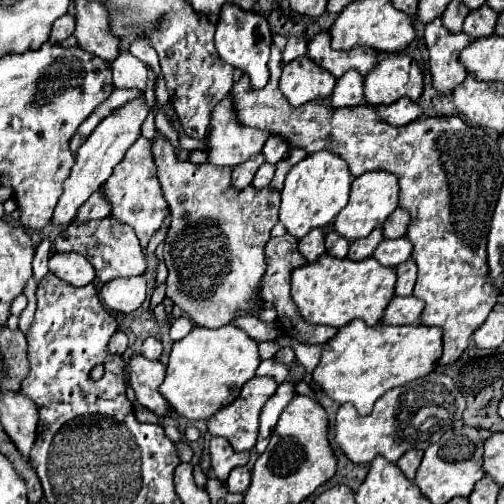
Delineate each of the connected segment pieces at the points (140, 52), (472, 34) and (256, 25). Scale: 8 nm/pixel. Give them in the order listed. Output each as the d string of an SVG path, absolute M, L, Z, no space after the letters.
M143 40L143 42L133 42L131 44L131 48L129 48L129 52L135 56L135 58L139 58L141 62L145 62L151 70L153 70L153 76L155 76L155 80L159 78L159 74L161 74L161 70L159 70L159 58L157 58L157 52L155 50L151 50L149 46L147 46L147 42Z
M487 4L479 10L471 10L463 22L463 32L469 38L481 38L481 36L489 36L495 30L495 20L497 20L497 12L491 10Z
M223 4L215 32L215 48L225 64L231 64L233 68L239 68L243 74L249 76L253 90L263 88L269 80L267 62L271 54L271 44L273 44L273 34L263 16L255 12L245 12L235 4Z

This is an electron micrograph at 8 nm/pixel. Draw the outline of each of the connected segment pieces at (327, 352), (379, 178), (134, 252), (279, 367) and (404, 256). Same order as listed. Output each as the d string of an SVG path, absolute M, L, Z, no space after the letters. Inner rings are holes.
M353 320L353 322L345 324L343 328L339 328L337 334L323 344L321 360L319 360L317 368L313 370L313 382L317 382L317 386L321 386L323 392L331 400L335 400L339 404L351 402L361 416L367 416L371 412L375 400L379 396L383 396L387 390L401 386L405 382L411 382L415 378L425 376L431 370L435 370L435 362L439 356L441 356L441 330L439 328L431 328L431 326L423 326L423 324L365 326L365 322L361 322L361 320Z
M383 170L365 172L363 176L353 180L349 204L339 212L339 216L333 222L335 232L349 242L369 236L371 230L375 226L381 226L387 220L387 216L397 208L397 200L399 200L399 186L397 186L395 174L383 172Z
M109 216L101 222L65 226L55 240L55 250L83 254L97 270L97 278L101 282L109 282L109 280L119 278L119 276L139 276L147 268L145 250L141 248L139 240L135 238L135 230L131 230L131 226L119 224L117 220L113 220Z
M273 358L261 360L261 364L259 364L259 368L257 368L255 374L259 374L259 376L271 376L271 378L275 378L279 384L283 384L283 382L289 378L287 368L285 368L283 364L279 364L277 360L273 360Z
M405 236L399 240L383 240L373 252L373 258L389 268L397 268L401 262L409 260L409 256L411 256L411 242Z

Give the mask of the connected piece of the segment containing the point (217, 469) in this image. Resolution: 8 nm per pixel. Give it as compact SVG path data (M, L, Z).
M211 438L209 454L211 454L211 468L221 482L227 480L233 468L245 466L249 460L249 452L235 452L225 438Z

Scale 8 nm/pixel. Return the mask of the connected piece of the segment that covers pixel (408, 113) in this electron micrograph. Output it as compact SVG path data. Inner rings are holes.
M401 98L399 102L393 102L391 106L375 106L375 110L377 110L377 116L391 126L405 126L423 114L421 108L409 98Z

